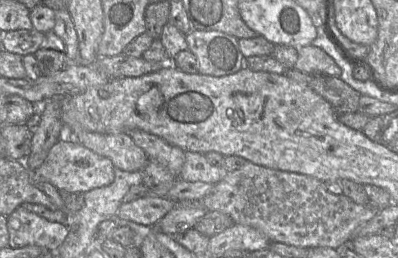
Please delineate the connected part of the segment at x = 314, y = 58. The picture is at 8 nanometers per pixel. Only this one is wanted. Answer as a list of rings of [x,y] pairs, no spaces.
[[[309,45],[298,49],[294,69],[306,74],[322,74],[340,77],[341,69],[336,62],[319,47]]]

